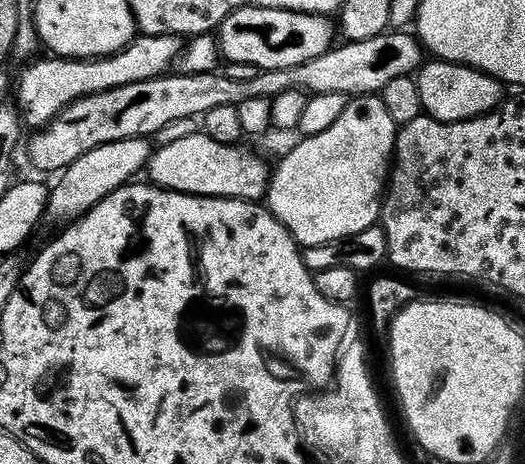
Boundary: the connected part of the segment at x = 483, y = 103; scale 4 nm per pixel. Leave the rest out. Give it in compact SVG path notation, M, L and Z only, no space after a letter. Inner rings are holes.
M426 61L416 71L415 77L422 111L440 122L458 122L474 118L480 114L486 114L489 110L494 110L503 101L503 93L501 94L503 86L498 79L458 62Z

